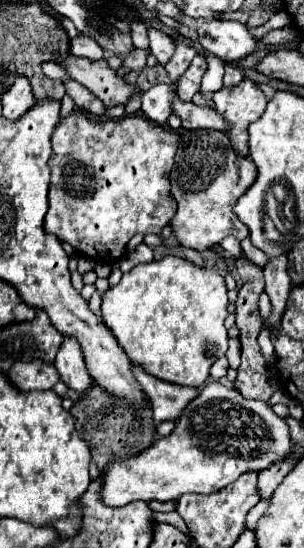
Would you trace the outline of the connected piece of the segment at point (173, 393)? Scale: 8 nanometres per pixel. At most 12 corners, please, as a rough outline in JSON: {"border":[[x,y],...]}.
{"border":[[133,365],[151,397],[155,427],[177,421],[199,395],[195,387],[157,381]]}

